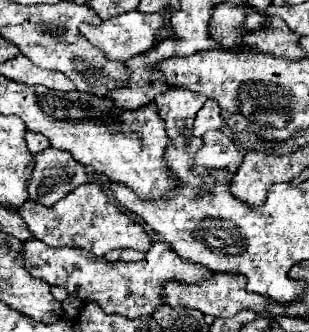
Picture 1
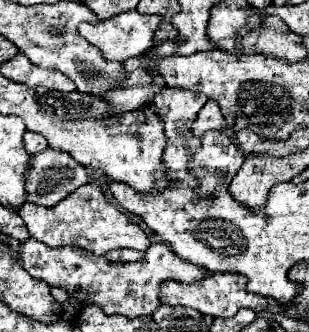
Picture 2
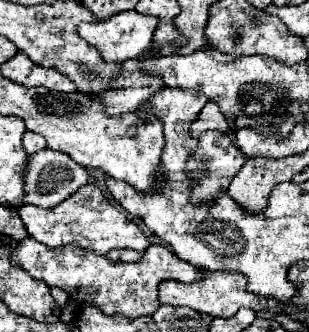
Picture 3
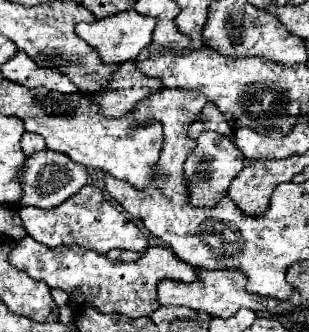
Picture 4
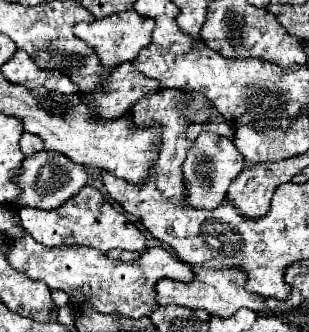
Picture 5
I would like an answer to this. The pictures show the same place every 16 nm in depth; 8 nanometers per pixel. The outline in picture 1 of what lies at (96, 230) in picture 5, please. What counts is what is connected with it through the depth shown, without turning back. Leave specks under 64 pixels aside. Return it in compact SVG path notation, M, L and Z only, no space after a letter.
M86 182L74 188L52 206L26 200L20 206L18 214L24 218L30 232L52 248L76 246L96 256L104 256L106 252L116 248L134 248L134 250L146 252L152 246L148 232L138 222L128 218L128 214L122 212L114 202L108 202L108 196L98 182Z

